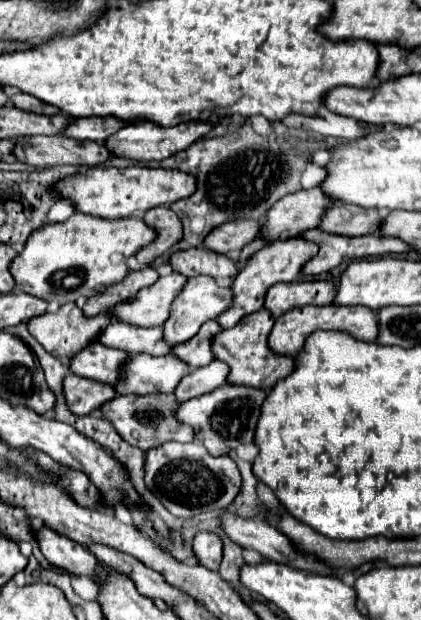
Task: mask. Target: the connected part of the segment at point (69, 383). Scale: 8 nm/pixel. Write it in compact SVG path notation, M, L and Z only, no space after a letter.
M67 374L63 378L63 396L71 412L91 414L99 408L99 404L115 398L115 390L111 388L111 384L99 384L95 380Z

